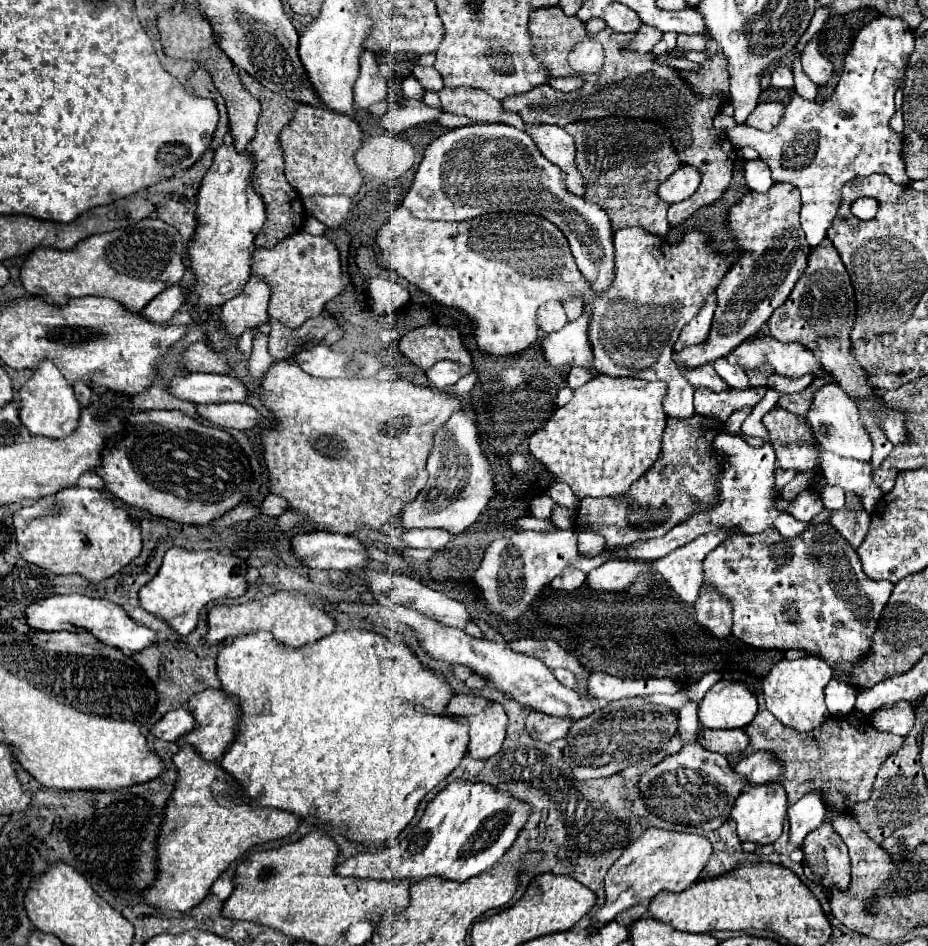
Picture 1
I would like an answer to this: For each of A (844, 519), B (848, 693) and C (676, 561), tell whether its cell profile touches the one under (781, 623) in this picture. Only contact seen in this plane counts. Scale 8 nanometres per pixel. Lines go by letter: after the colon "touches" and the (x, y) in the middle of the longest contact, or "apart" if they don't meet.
A: touches (841, 536)
B: touches (839, 680)
C: touches (708, 553)

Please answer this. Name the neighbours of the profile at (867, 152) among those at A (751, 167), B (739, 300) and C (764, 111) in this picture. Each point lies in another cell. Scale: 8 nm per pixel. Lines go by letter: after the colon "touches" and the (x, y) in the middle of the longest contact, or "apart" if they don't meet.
A: touches (768, 168)
B: touches (800, 209)
C: touches (770, 129)

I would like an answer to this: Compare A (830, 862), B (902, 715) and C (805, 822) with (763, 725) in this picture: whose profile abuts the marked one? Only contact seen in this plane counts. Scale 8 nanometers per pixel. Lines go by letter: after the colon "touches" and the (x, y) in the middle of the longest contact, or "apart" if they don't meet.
A: touches (834, 810)
B: touches (883, 730)
C: touches (810, 793)

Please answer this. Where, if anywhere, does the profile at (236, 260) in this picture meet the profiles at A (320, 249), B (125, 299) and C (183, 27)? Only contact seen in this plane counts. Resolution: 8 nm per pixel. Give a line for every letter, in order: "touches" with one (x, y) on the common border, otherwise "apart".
A: touches (250, 262)
B: touches (185, 255)
C: touches (236, 149)

